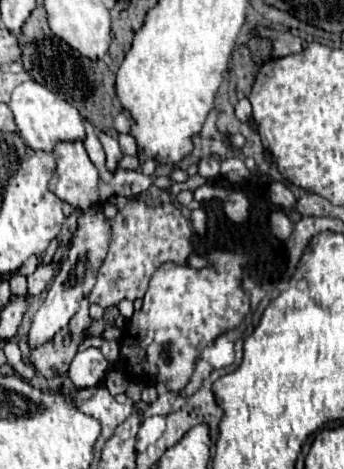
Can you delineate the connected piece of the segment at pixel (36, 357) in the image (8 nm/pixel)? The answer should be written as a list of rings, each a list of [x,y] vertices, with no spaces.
[[[84,297],[80,301],[78,311],[68,321],[68,325],[62,327],[54,335],[54,339],[50,343],[46,343],[46,345],[36,347],[36,349],[30,351],[28,361],[46,379],[52,379],[52,377],[62,375],[62,373],[68,371],[68,365],[74,359],[74,355],[78,351],[78,345],[82,343],[82,335],[84,335],[86,327],[90,325],[88,307],[90,307],[90,301],[88,301],[88,297]]]

